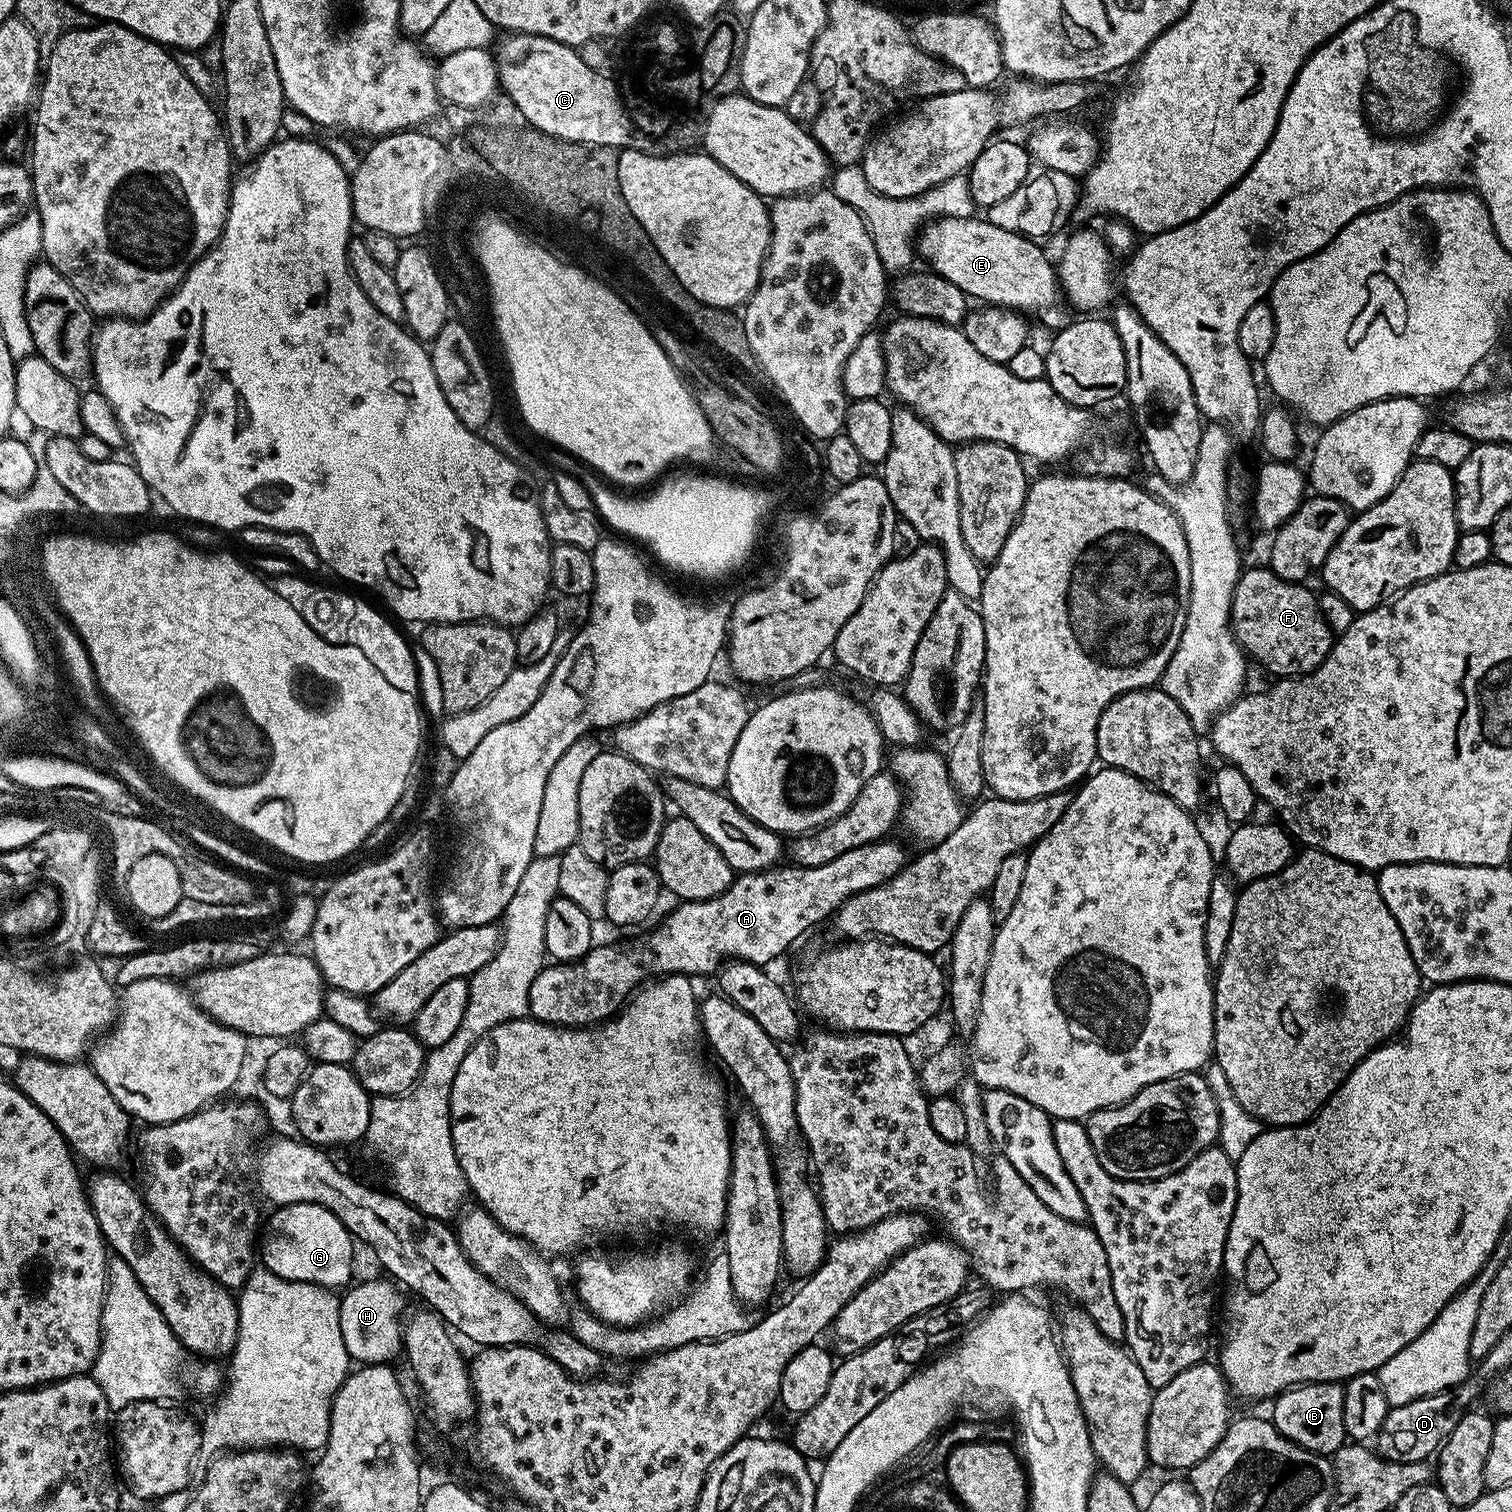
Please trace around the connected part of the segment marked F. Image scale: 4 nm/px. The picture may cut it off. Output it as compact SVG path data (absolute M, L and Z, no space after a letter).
M1271 567L1252 568L1241 571L1240 580L1232 595L1232 634L1236 643L1249 657L1260 660L1264 668L1269 668L1280 678L1299 678L1312 672L1328 656L1334 643L1334 633L1326 626L1320 613L1317 597L1300 582L1283 580L1272 572Z

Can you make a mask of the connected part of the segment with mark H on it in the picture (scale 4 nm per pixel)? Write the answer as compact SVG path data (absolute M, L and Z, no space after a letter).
M383 1279L364 1280L361 1284L353 1283L340 1296L342 1342L346 1346L349 1357L360 1366L388 1364L396 1355L399 1357L402 1352L404 1342L402 1321L406 1316L406 1311L404 1312L405 1293L391 1279Z

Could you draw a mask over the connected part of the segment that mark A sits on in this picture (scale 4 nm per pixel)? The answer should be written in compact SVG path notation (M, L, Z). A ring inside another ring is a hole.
M885 838L875 844L858 846L858 850L846 850L846 854L822 866L777 866L767 868L764 872L737 875L731 886L714 898L677 903L677 908L645 940L636 940L621 948L593 946L581 960L549 963L536 975L528 991L531 1019L554 1024L558 1028L587 1028L602 1024L617 1015L638 986L649 979L648 972L697 978L708 976L712 971L713 975L721 965L731 960L745 960L746 963L768 966L771 960L778 959L807 928L822 923L827 916L829 919L854 894L862 894L863 891L882 886L887 880L894 878L909 860L909 854L904 853L892 838Z

